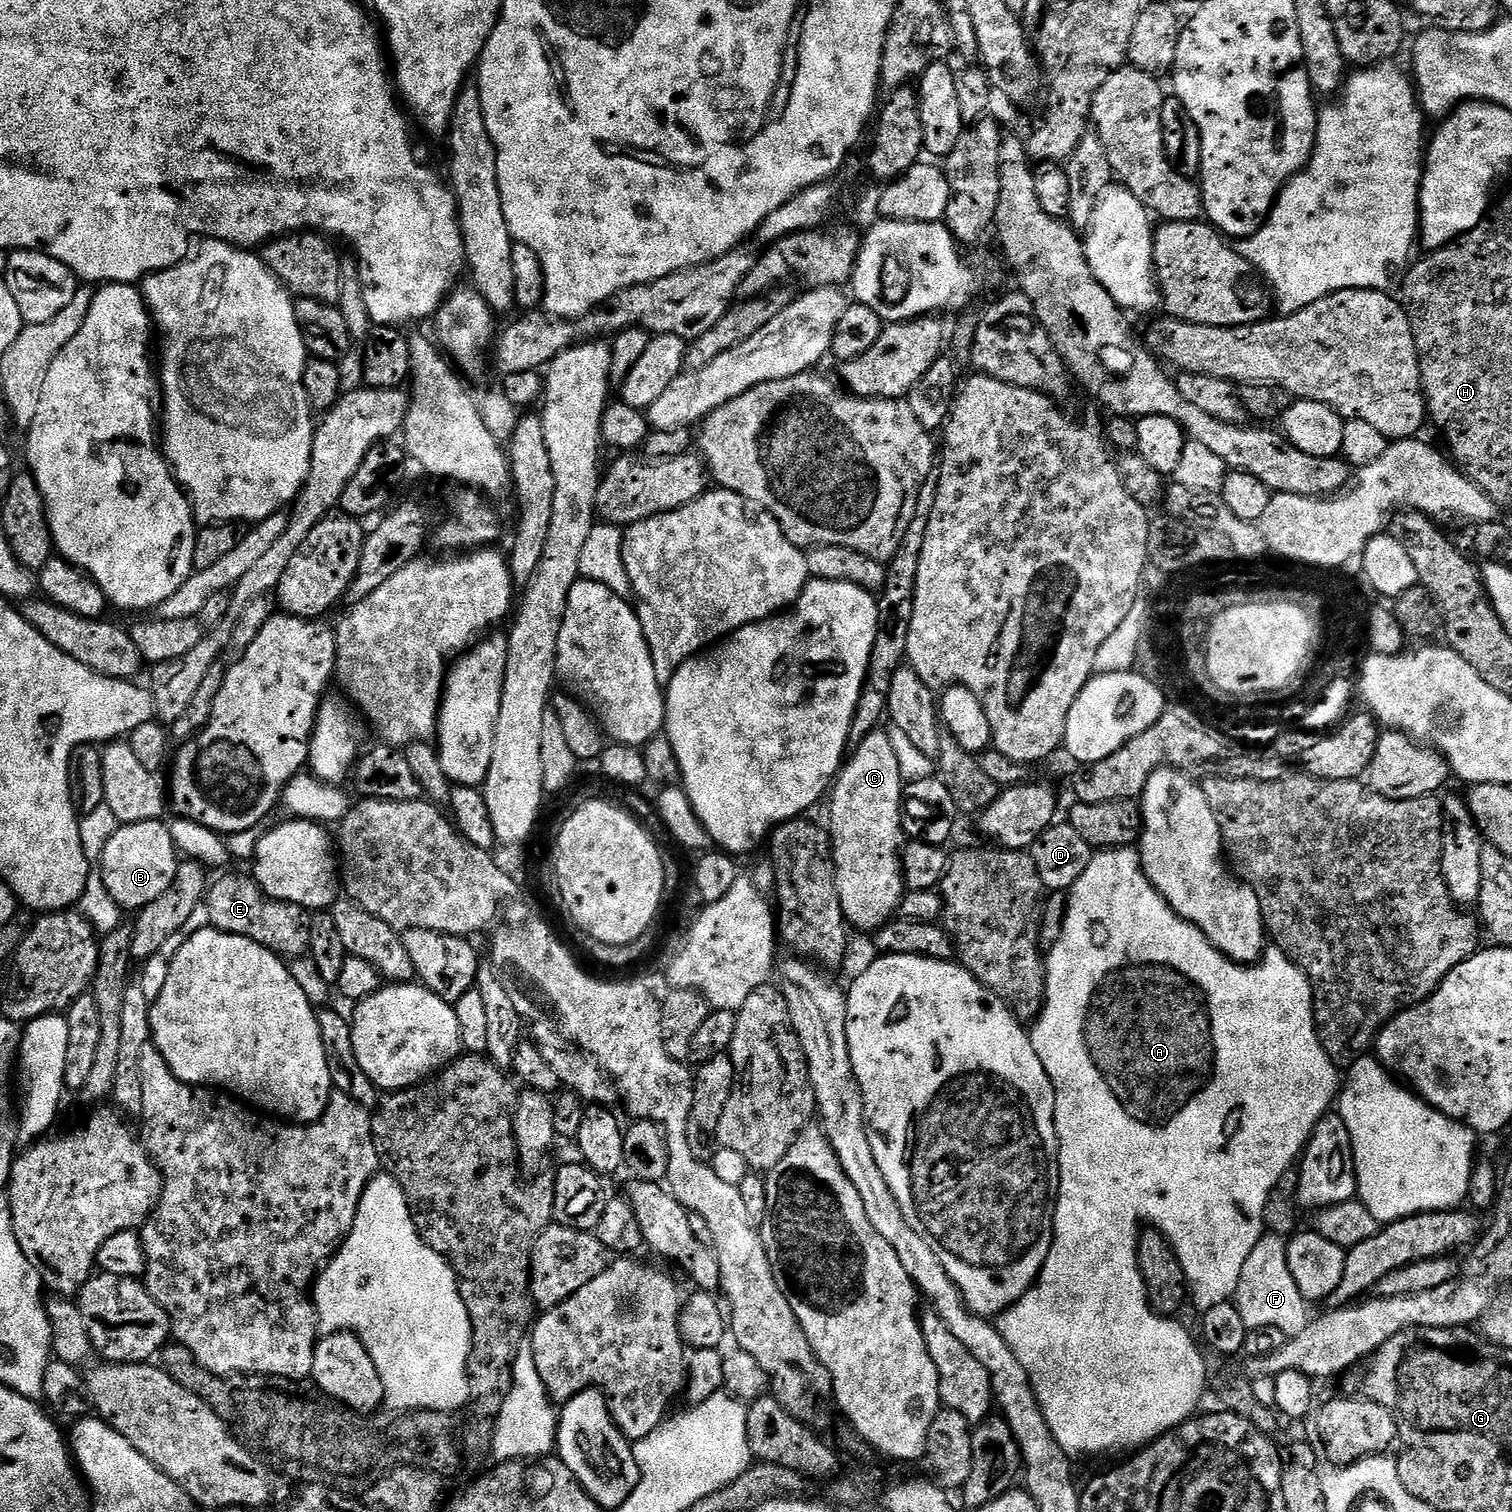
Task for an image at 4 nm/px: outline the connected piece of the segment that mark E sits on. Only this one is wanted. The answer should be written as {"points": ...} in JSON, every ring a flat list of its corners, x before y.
{"points":[[251,875,224,876,211,881,206,903,211,927,219,932,253,940,281,958,303,957,310,946,310,912,288,901,275,900,260,888]]}

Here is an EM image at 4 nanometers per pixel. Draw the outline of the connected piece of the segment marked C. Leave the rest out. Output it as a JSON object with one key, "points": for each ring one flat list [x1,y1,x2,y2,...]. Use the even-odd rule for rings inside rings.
{"points":[[877,730,870,733,870,735,868,735,868,737,864,739,864,741,862,741,861,744,855,745,853,752,856,752,856,753,854,753,853,756,851,753,851,755,847,757,846,763,843,765,842,771,839,773,839,775,835,777,834,787,831,789,831,792,830,792,830,800,832,796,832,824,830,823,830,835,832,837,832,857,834,858,834,870,836,871,836,885,838,886,838,898,842,902,842,910,844,911,845,921,847,921,847,923,851,925,853,929,855,929,854,927,856,927,857,930,860,932,868,932,868,934,872,934,872,933,875,933,876,929,883,928,884,925,887,924,889,920,893,919,893,917,895,917,897,913,899,913,900,903,904,901,904,898,906,895,906,883,904,880,904,861,902,859,902,849,906,843,906,833,904,830,904,810,902,807,904,803,904,785,906,781,902,778,902,774,898,770,898,754,894,754,894,746,890,742,890,738,888,737,887,731]]}

